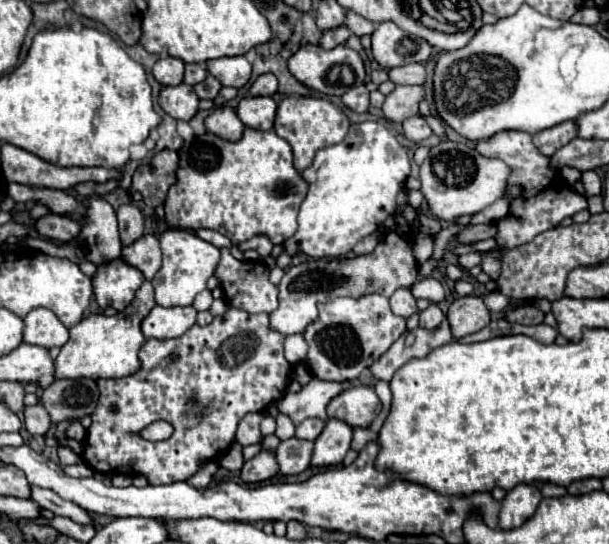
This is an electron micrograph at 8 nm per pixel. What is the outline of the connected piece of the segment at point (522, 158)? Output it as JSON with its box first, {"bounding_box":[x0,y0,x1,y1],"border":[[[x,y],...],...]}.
{"bounding_box":[476,132,588,250],"border":[[[500,132],[496,138],[480,140],[476,150],[486,158],[500,158],[510,166],[510,182],[506,186],[506,198],[510,210],[504,218],[494,222],[496,226],[496,248],[512,250],[516,246],[532,242],[538,234],[558,226],[564,218],[574,216],[580,210],[588,208],[586,196],[578,194],[568,182],[560,176],[560,170],[550,166],[550,158],[544,156],[532,142],[532,134],[528,132]]]}

